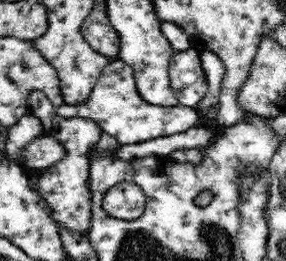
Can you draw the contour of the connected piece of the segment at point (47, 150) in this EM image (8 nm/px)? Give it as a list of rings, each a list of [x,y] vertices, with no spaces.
[[[48,136],[35,139],[34,141],[28,142],[27,146],[23,149],[23,152],[18,155],[21,160],[18,165],[24,166],[29,169],[42,170],[49,168],[53,164],[58,162],[57,160],[64,156],[65,149],[61,147],[59,142]]]

